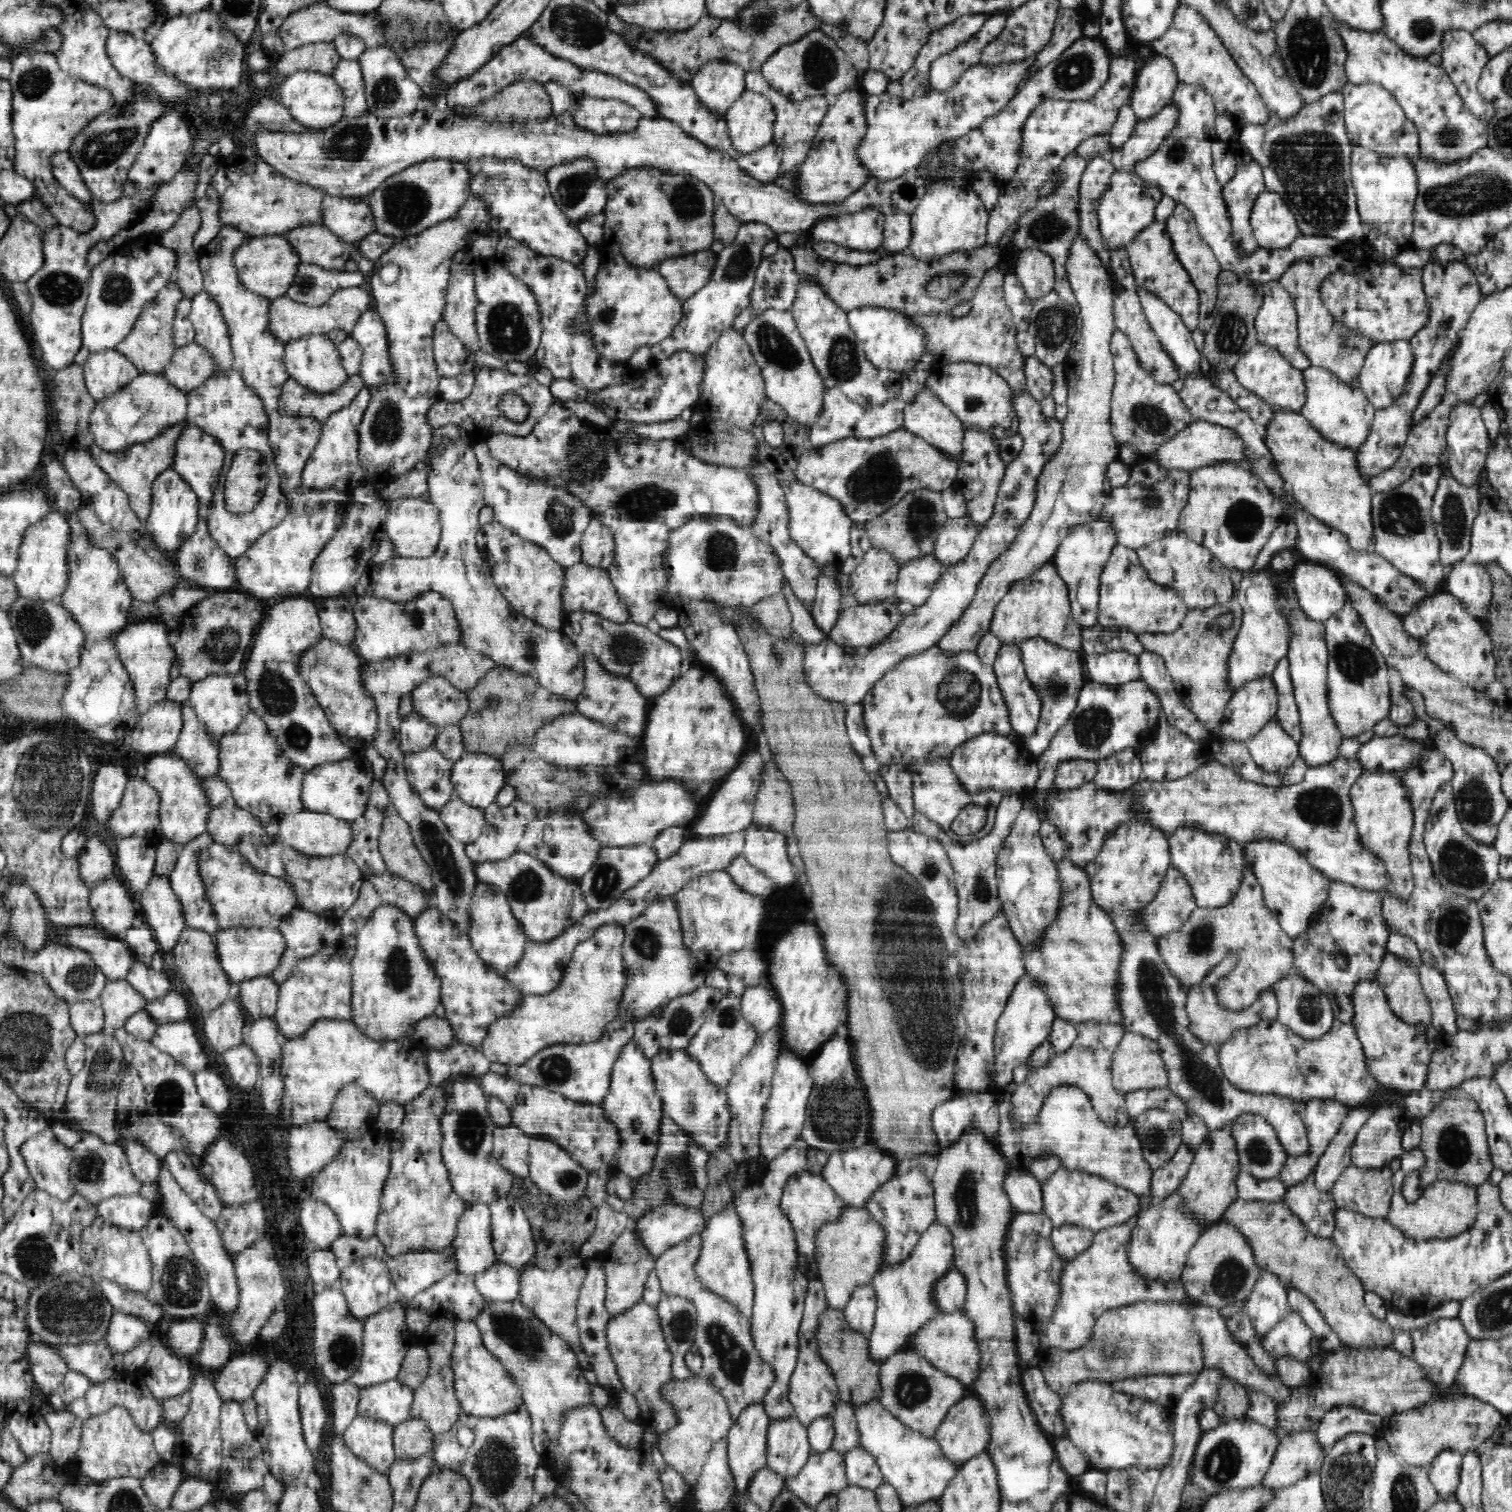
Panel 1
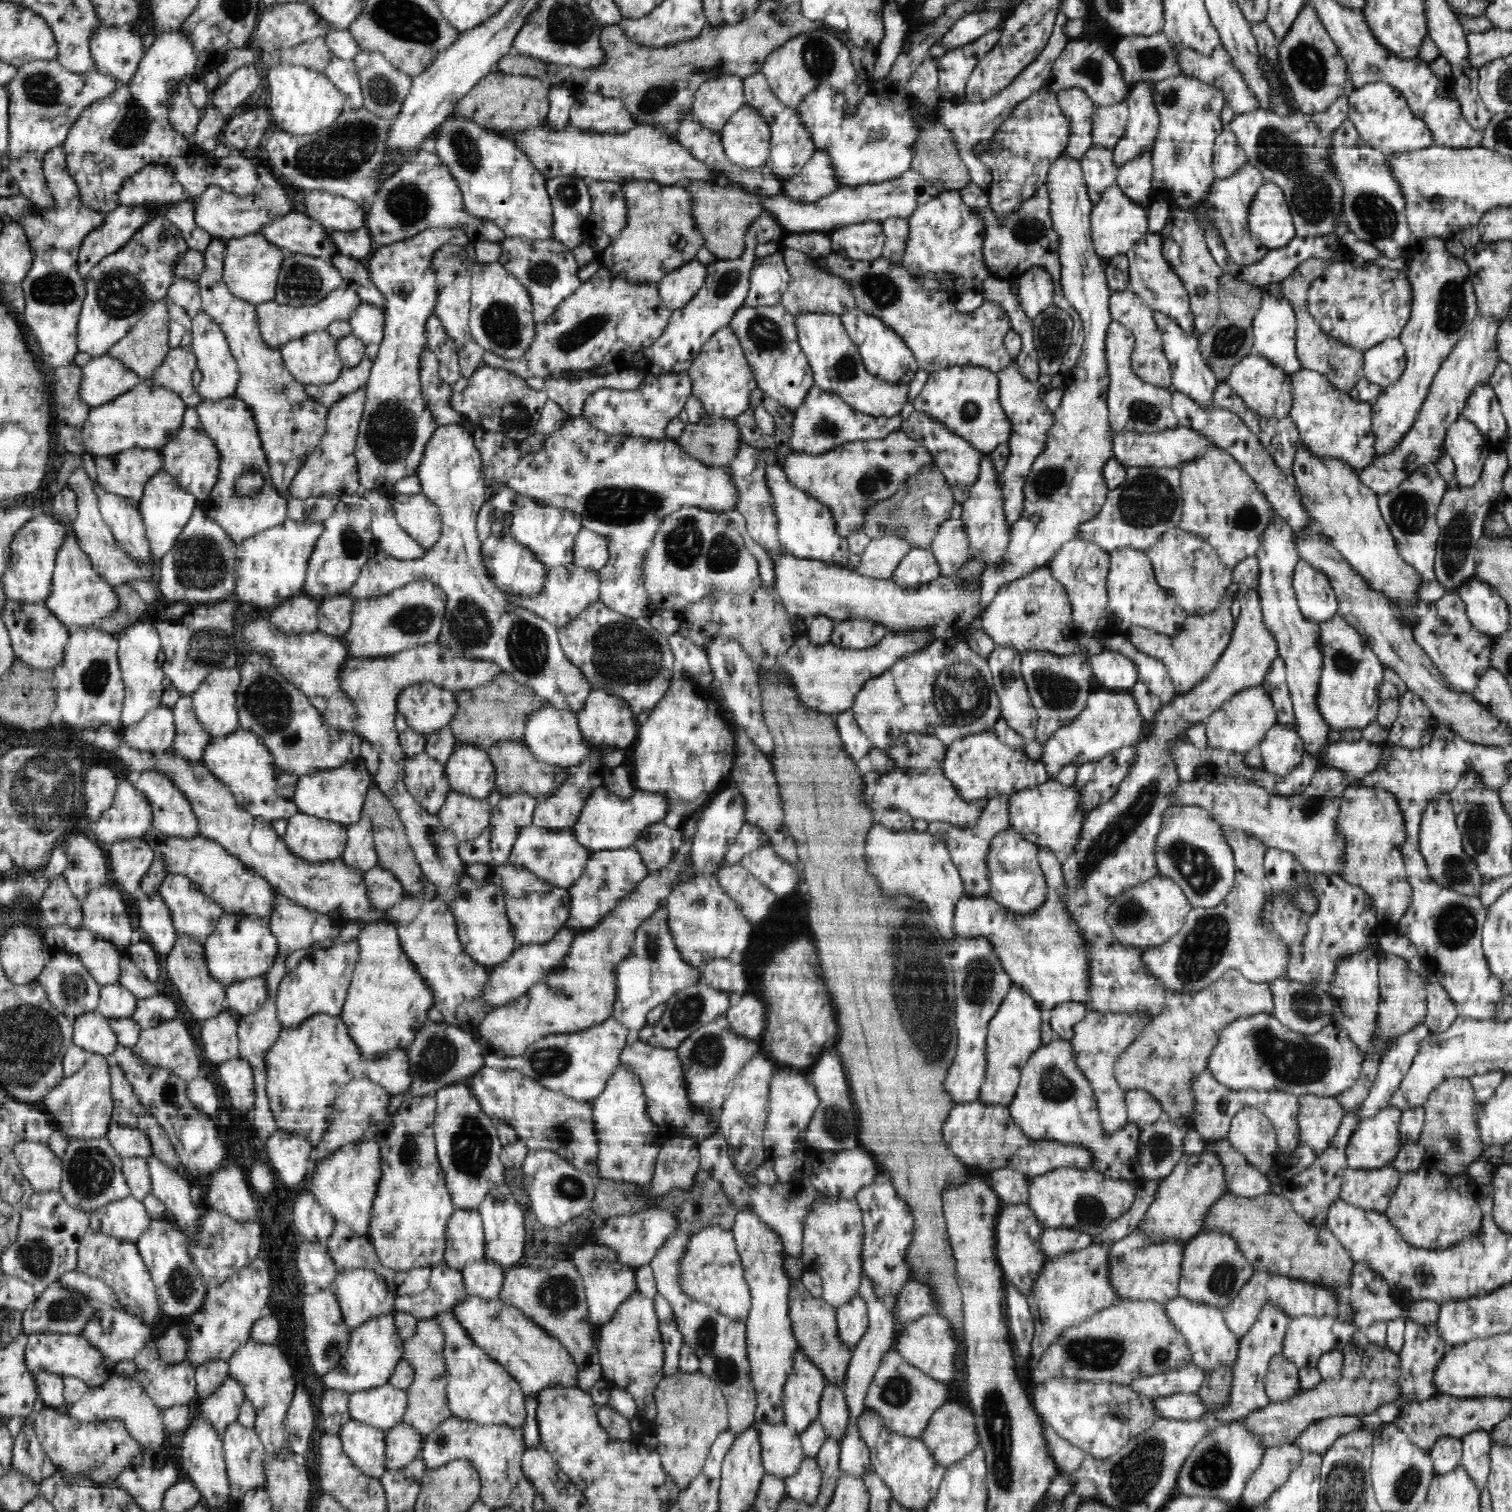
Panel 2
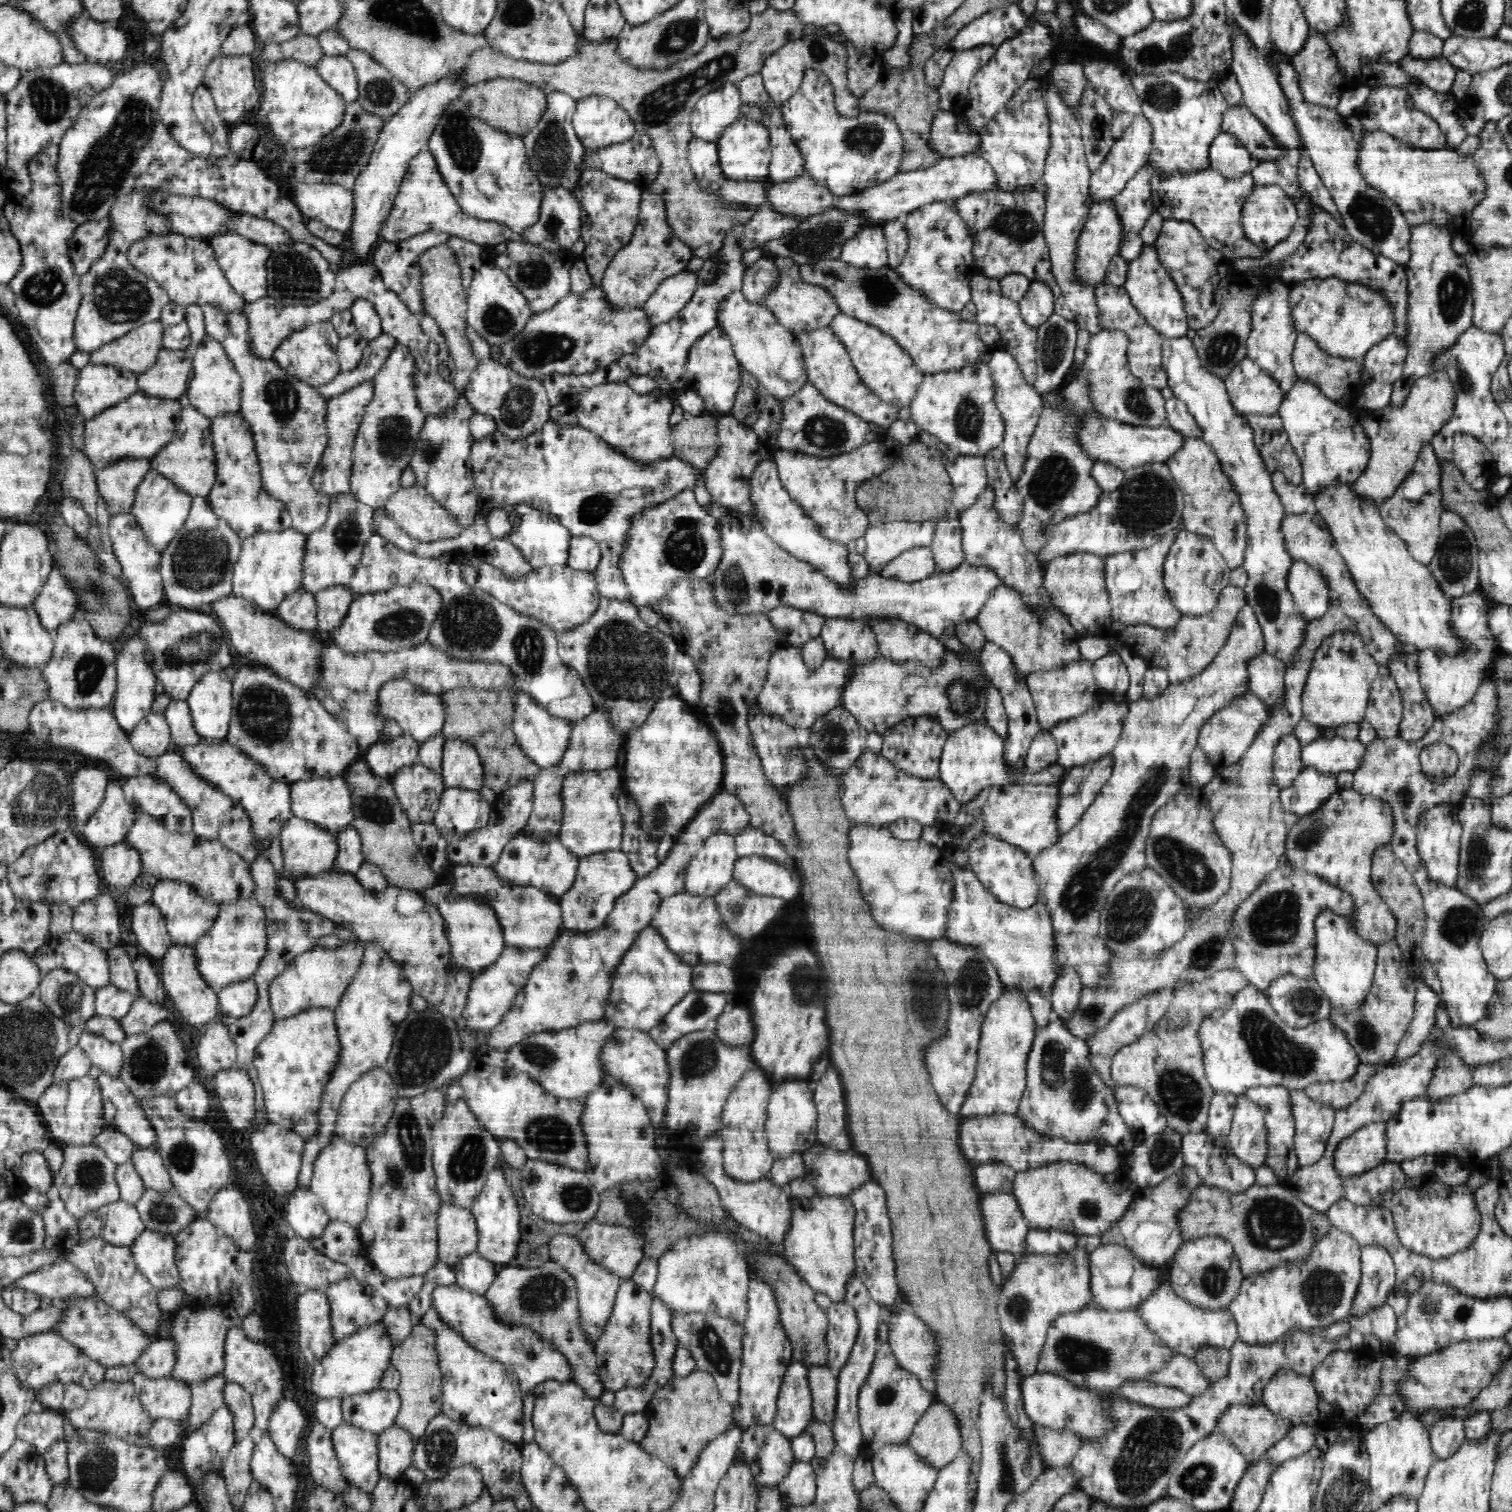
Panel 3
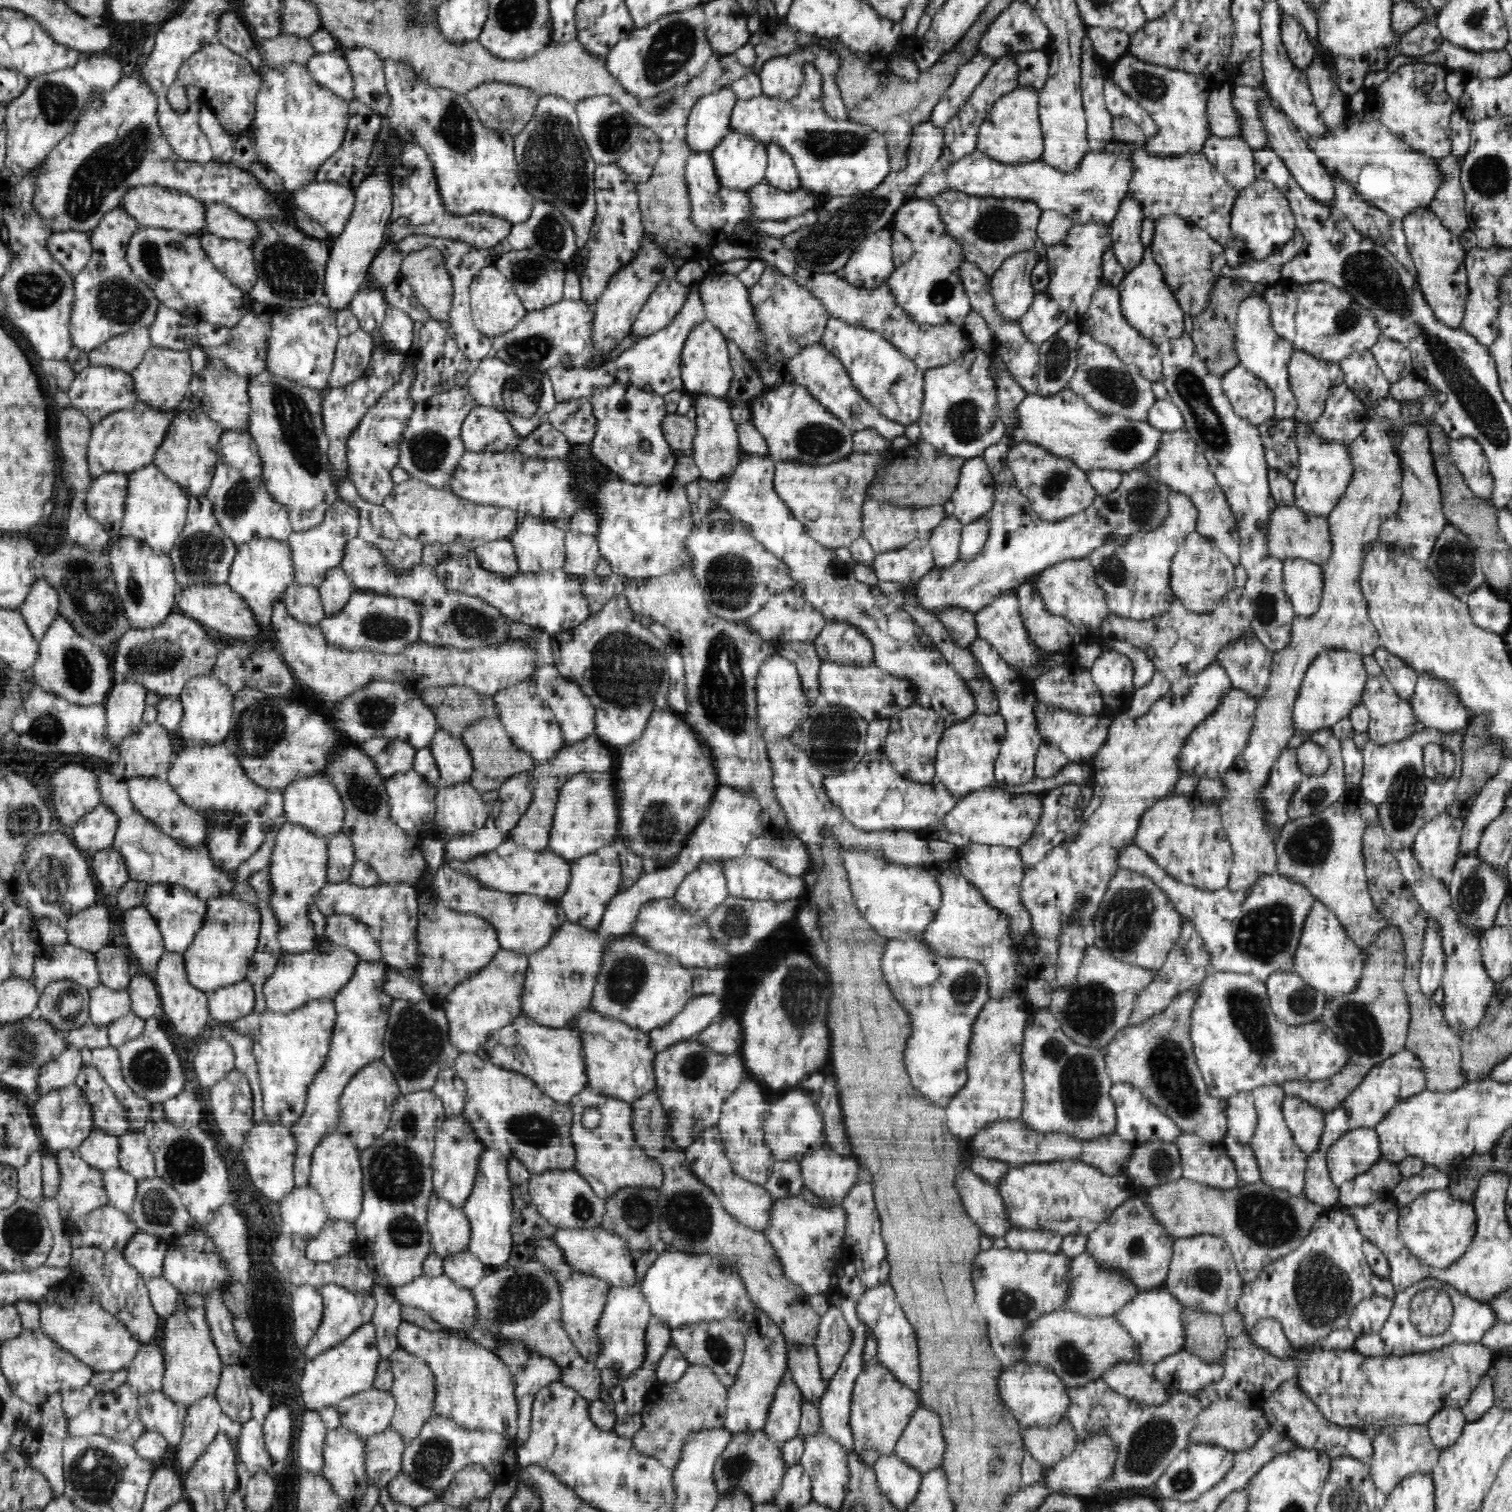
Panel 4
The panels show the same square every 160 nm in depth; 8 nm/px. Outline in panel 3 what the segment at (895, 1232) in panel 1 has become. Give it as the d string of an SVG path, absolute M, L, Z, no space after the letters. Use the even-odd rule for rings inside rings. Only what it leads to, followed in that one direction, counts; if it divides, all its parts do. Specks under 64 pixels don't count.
M873 1179L862 1184L852 1195L848 1196L855 1208L854 1248L856 1276L869 1290L870 1298L876 1305L886 1308L894 1304L900 1293L896 1278L895 1260L893 1257L893 1233L891 1218L887 1208L885 1191Z

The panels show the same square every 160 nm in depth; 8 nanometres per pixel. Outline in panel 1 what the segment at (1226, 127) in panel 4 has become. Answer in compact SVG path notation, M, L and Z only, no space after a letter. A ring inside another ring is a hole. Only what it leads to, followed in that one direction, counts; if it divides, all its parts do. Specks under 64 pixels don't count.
M1331 93L1304 105L1293 119L1277 115L1263 124L1237 125L1239 140L1263 170L1268 191L1278 193L1294 213L1302 235L1334 238L1343 245L1363 240L1367 229L1357 209L1351 175L1353 145L1344 122L1344 98Z

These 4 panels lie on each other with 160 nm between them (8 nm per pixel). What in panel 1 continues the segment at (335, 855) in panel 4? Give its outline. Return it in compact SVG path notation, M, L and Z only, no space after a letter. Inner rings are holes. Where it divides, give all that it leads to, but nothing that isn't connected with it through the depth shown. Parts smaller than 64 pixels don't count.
M374 780L366 812L351 822L353 841L346 855L358 865L366 878L388 872L385 860L379 851L383 812L388 805L392 805L389 793L383 783Z

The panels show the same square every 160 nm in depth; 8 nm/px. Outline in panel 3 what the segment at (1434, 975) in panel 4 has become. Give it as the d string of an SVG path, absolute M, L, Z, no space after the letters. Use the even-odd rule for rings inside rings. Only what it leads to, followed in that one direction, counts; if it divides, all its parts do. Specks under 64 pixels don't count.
M1420 979L1416 980L1415 1013L1409 1029L1397 1047L1397 1054L1392 1058L1402 1060L1418 1054L1422 1044L1428 1040L1434 1028L1434 1014L1438 1008L1438 995Z

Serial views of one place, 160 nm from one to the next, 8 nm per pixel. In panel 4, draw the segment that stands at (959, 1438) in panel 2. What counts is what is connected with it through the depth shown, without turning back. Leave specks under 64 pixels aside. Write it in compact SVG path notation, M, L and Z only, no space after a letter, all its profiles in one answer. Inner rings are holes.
M920 1408L910 1418L908 1426L898 1439L895 1454L906 1465L922 1474L942 1466L946 1452L944 1429L939 1415L931 1409Z

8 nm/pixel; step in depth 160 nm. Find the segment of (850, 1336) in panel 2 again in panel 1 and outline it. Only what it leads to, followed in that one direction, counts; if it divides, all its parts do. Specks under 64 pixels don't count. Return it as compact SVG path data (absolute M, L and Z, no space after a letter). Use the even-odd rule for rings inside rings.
M871 1283L858 1287L843 1308L847 1324L856 1333L870 1338L870 1333L875 1322L875 1310L877 1309L877 1297L874 1285Z

